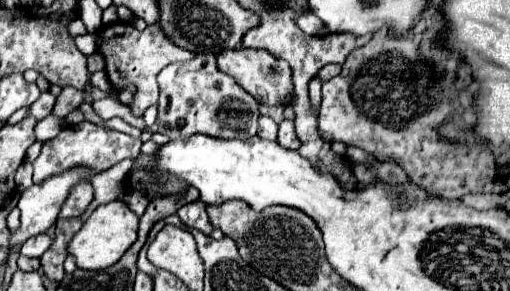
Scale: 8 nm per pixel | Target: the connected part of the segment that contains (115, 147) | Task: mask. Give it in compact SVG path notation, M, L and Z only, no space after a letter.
M81 122L75 126L65 126L53 140L47 140L41 148L41 154L37 156L37 160L33 162L33 182L39 184L45 178L53 176L53 174L61 174L67 168L73 168L77 164L85 164L89 168L93 168L95 172L103 172L107 168L111 168L113 164L121 162L123 158L137 158L141 150L141 140L139 138L131 138L129 134L123 132L115 132L115 130L103 130L97 124L91 122Z

